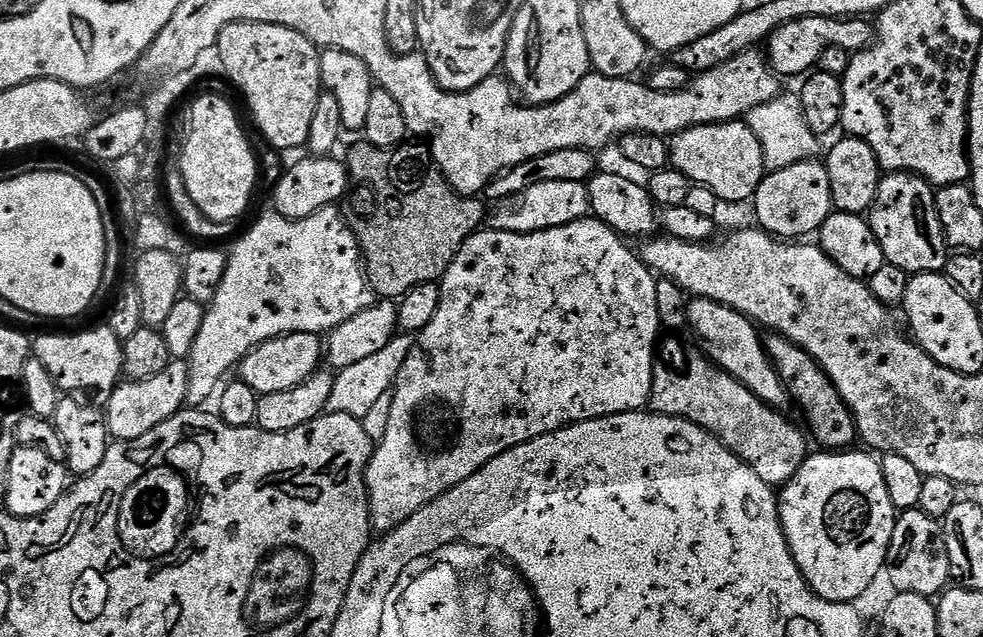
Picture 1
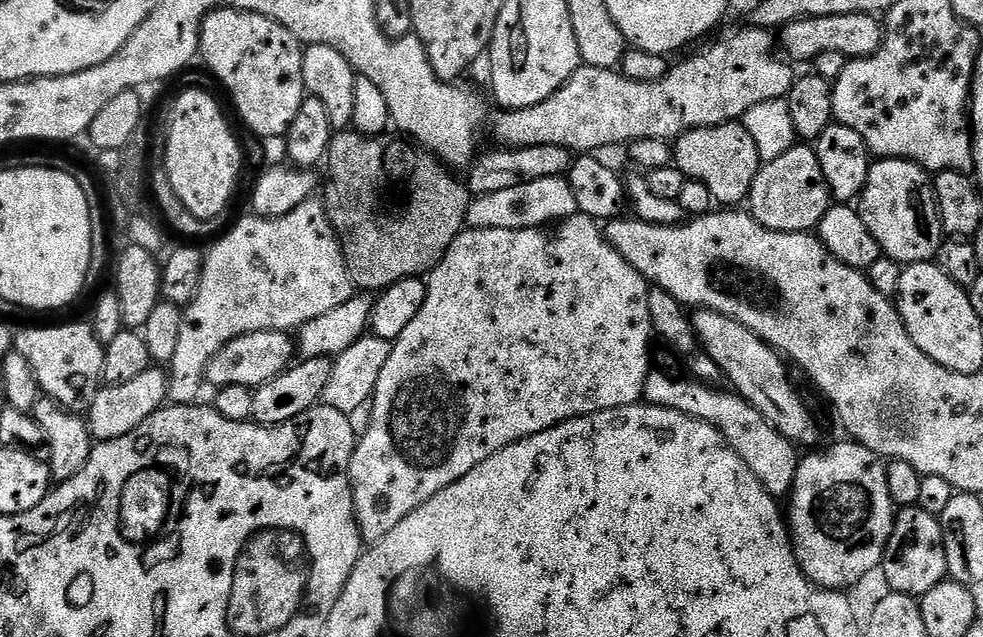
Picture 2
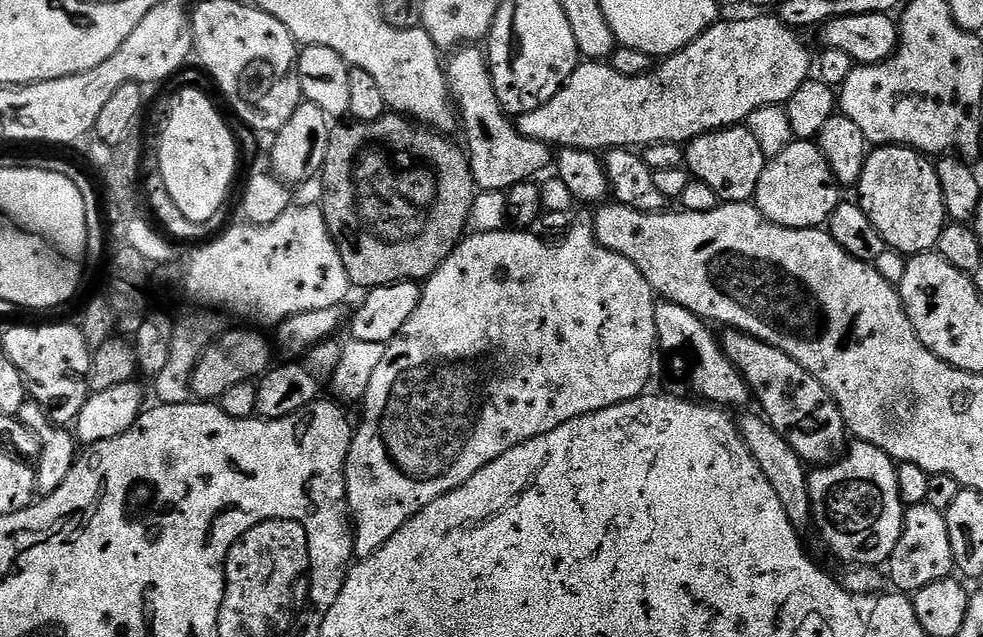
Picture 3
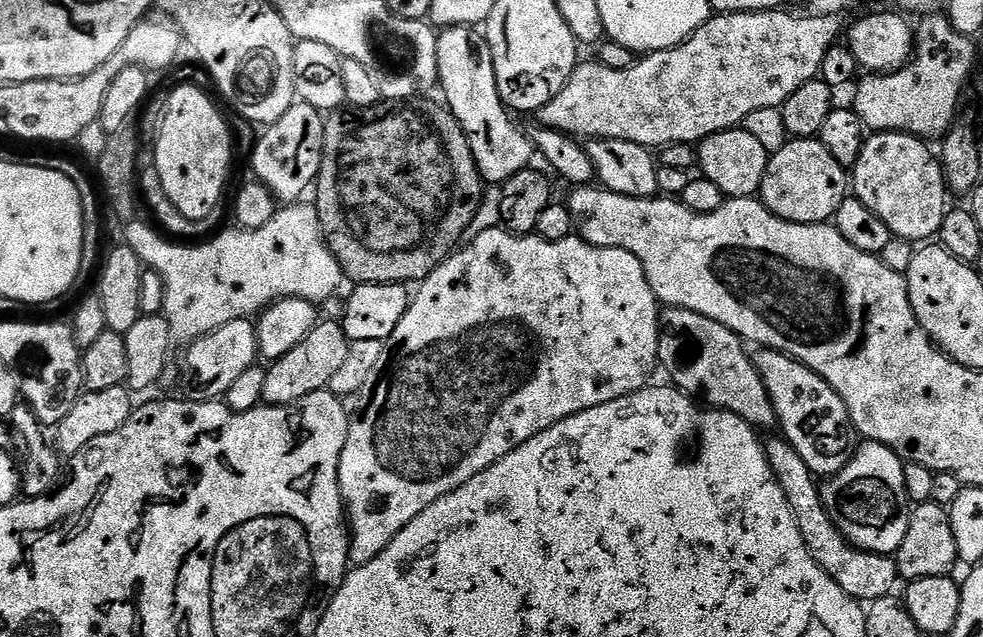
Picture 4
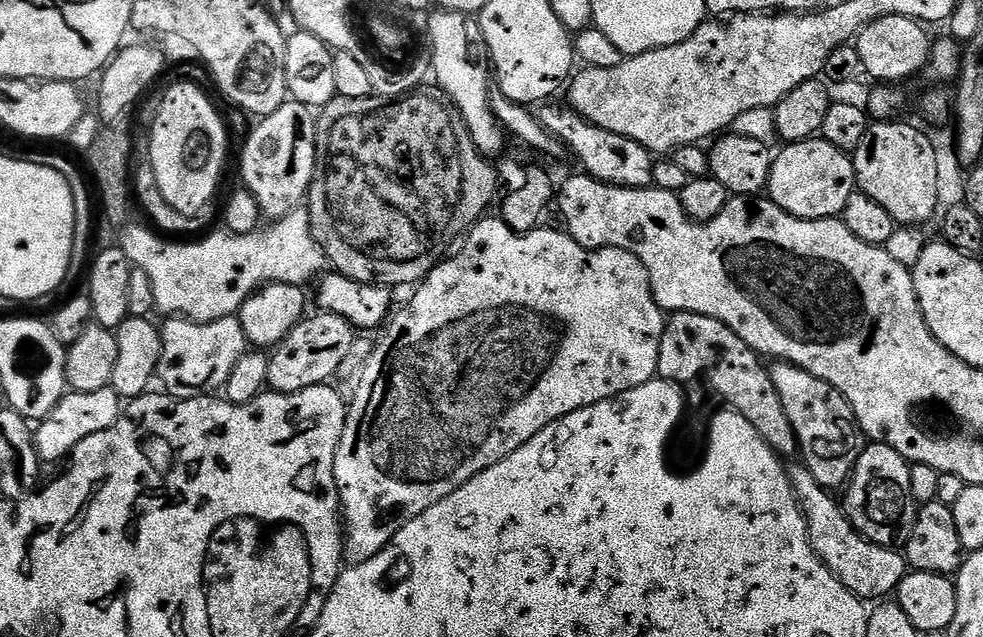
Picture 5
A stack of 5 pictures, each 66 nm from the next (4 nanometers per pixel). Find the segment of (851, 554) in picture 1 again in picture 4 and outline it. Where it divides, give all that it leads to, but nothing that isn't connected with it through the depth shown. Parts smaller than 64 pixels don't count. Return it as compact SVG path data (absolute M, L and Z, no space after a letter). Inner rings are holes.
M864 440L852 453L847 466L823 481L820 497L834 526L838 526L849 544L879 556L892 556L902 546L913 510L906 494L904 465L905 461L894 449Z

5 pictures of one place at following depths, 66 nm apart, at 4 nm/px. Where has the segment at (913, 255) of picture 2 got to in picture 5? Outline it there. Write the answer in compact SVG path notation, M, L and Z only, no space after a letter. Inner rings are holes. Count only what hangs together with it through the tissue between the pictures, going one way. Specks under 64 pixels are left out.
M899 119L869 123L862 142L851 153L856 171L856 186L866 198L874 198L898 226L924 226L941 207L940 160L936 148L924 132L912 124L899 124Z

